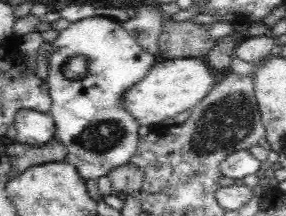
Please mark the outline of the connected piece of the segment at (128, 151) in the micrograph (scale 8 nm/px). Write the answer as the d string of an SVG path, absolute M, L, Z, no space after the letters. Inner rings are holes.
M92 16L71 23L61 30L53 40L53 49L48 58L48 77L45 81L52 99L49 113L55 122L56 137L67 147L67 156L64 161L73 164L75 170L85 181L88 178L97 179L100 176L107 176L115 168L124 166L131 161L141 139L138 132L140 124L123 108L123 94L138 84L138 81L144 80L147 72L150 72L150 69L154 68L159 60L151 52L144 50L131 37L131 34L124 30L120 21L104 16ZM76 54L89 58L88 73L79 82L70 82L62 74L64 60L70 56L76 56Z

